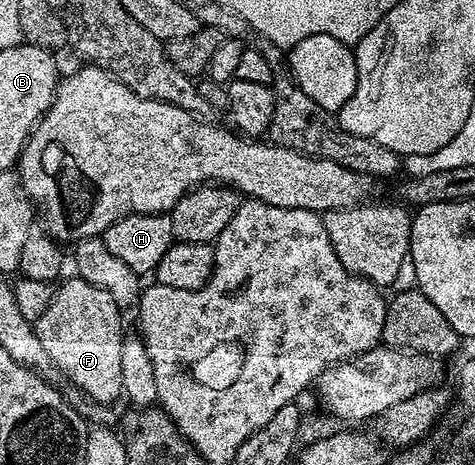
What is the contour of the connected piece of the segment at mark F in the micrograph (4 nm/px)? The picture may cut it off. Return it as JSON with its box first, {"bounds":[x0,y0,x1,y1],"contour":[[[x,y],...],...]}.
{"bounds":[33,276,125,402],"contour":[[[72,276],[63,287],[56,289],[49,308],[33,323],[33,329],[48,352],[58,373],[72,382],[76,391],[82,392],[95,402],[115,402],[123,394],[121,380],[121,344],[125,337],[121,307],[101,288],[89,284],[83,278]]]}

